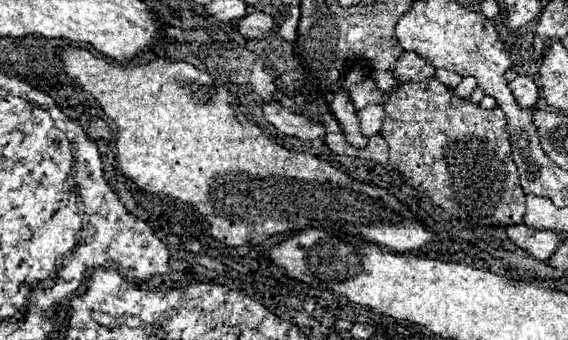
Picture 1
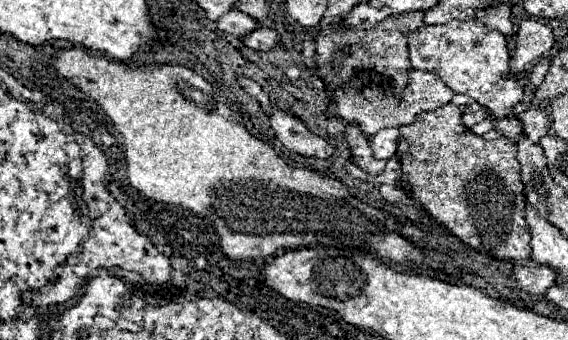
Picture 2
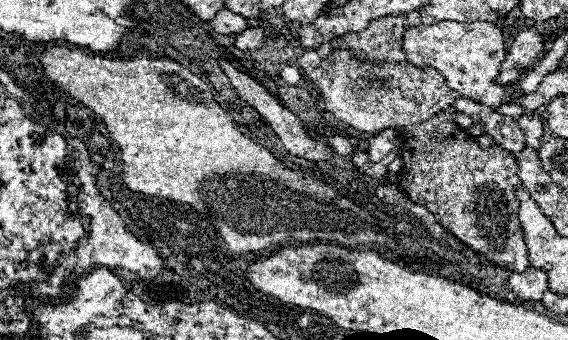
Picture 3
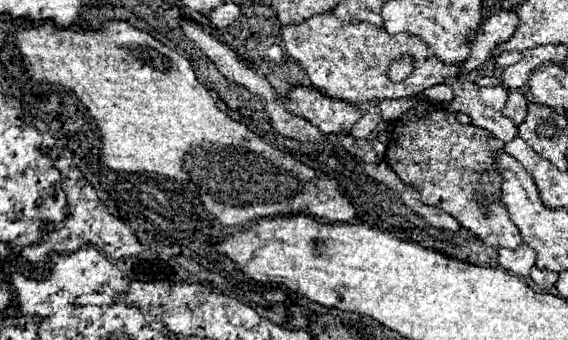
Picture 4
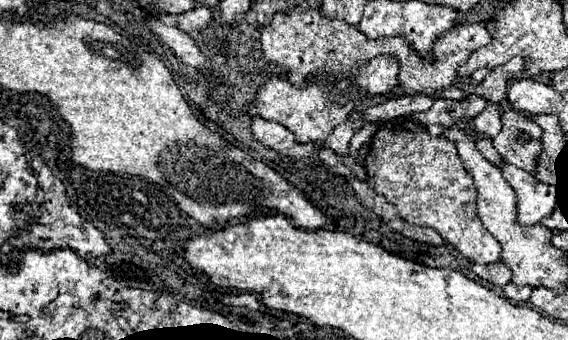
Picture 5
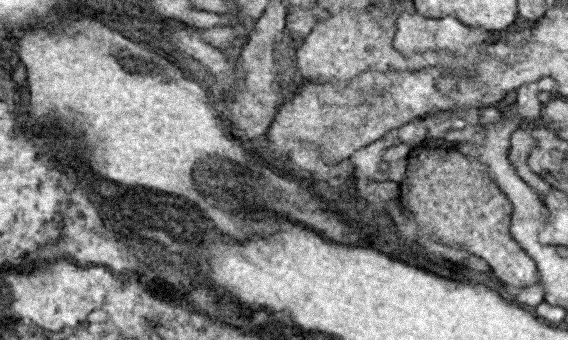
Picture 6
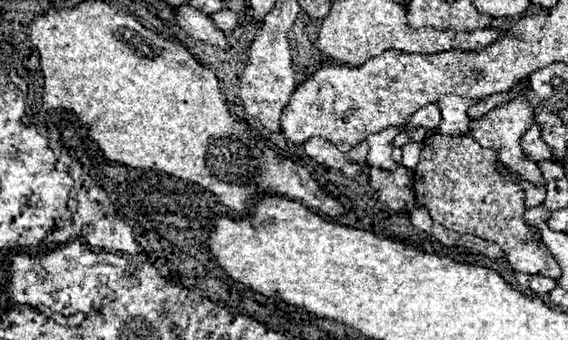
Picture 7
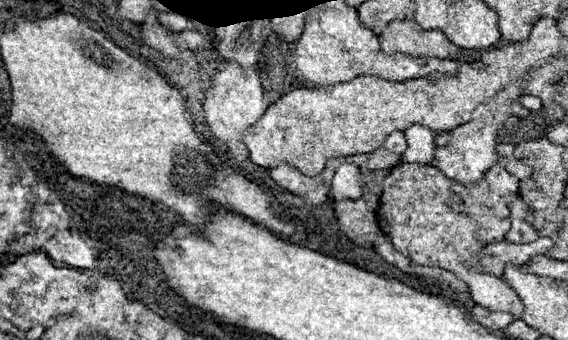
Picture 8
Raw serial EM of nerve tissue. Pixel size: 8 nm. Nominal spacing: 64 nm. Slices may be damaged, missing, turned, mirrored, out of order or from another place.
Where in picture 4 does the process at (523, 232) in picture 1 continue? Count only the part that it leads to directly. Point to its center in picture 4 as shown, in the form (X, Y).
(520, 262)

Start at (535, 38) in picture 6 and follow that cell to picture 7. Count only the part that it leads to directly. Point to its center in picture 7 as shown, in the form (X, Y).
(343, 104)

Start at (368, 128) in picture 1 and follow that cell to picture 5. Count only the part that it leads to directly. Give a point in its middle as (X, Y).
(338, 140)

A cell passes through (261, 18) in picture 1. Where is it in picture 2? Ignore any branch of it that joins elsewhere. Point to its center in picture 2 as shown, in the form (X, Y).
(263, 39)

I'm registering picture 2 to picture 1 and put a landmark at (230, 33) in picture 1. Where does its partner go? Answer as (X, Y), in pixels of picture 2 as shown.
(248, 48)

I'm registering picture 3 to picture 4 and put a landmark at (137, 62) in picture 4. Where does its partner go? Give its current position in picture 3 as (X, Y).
(152, 83)

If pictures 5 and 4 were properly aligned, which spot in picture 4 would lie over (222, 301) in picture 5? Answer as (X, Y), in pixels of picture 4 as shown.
(246, 296)

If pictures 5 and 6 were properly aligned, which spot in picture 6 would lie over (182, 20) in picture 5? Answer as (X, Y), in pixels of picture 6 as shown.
(217, 38)

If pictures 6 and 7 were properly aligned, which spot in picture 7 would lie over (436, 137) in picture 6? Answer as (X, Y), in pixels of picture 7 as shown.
(450, 122)

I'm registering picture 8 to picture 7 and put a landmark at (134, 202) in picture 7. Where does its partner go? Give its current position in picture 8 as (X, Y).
(98, 219)

